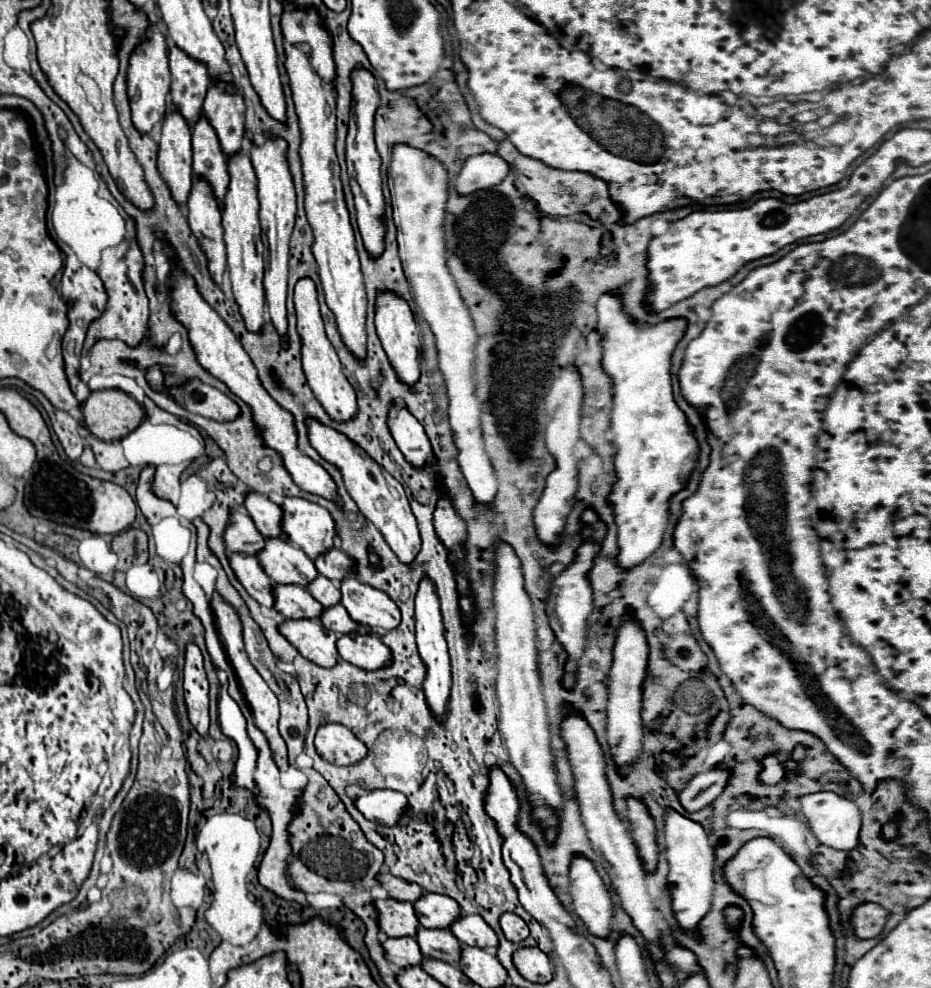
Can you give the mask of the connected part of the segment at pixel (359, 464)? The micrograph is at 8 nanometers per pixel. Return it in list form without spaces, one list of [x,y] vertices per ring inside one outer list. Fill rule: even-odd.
[[[307,420],[307,426],[309,426],[311,446],[325,460],[335,464],[343,472],[345,486],[347,486],[351,498],[355,500],[355,504],[359,506],[361,514],[365,514],[365,518],[377,526],[377,530],[383,534],[383,538],[387,540],[391,550],[397,554],[397,558],[403,564],[411,564],[415,560],[417,552],[421,550],[421,536],[419,536],[417,520],[409,508],[403,486],[389,472],[385,472],[375,460],[367,458],[367,454],[359,446],[355,446],[347,436],[339,434],[337,430],[333,430],[329,426],[319,424],[317,420]]]

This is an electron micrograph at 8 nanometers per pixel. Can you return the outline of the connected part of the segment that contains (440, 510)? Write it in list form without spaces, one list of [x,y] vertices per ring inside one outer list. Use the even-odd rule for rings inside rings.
[[[441,498],[435,510],[435,530],[439,540],[451,550],[451,560],[463,564],[463,542],[465,542],[465,522],[455,512],[449,498]]]

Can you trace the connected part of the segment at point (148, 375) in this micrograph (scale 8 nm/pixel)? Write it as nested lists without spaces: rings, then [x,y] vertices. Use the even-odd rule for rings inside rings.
[[[155,364],[155,366],[151,366],[151,368],[145,370],[145,380],[147,380],[147,384],[153,390],[157,390],[157,392],[165,390],[165,374],[163,374],[163,370],[161,370],[159,364]]]

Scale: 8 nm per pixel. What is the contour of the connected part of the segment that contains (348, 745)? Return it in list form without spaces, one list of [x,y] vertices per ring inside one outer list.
[[[341,724],[319,726],[315,734],[315,750],[321,758],[337,766],[351,766],[367,756],[367,746]]]

